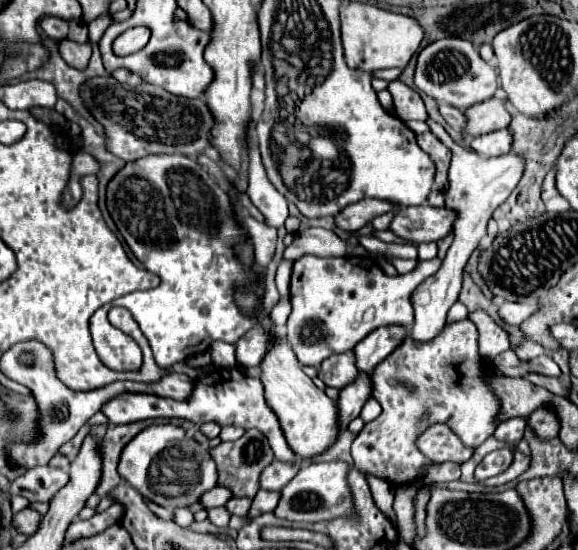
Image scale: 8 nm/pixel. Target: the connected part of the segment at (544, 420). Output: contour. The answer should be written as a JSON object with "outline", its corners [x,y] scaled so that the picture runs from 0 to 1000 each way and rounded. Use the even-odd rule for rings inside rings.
{"outline":[[[929,744],[926,751],[915,755],[912,769],[915,769],[915,776],[922,780],[922,787],[936,802],[953,802],[967,787],[967,765],[964,765],[960,751],[950,747],[950,744]]]}

